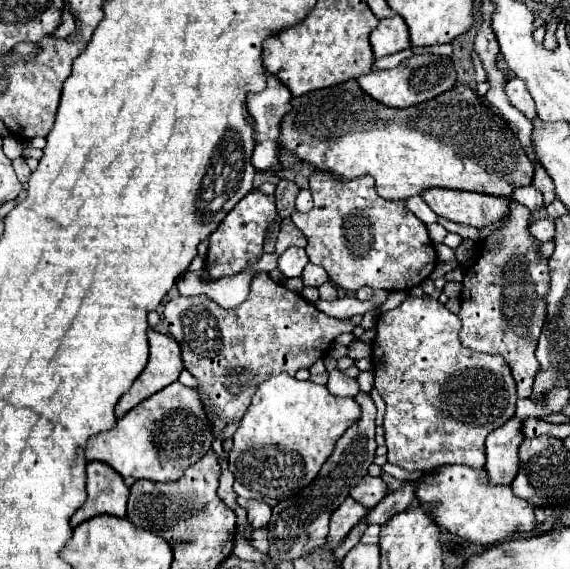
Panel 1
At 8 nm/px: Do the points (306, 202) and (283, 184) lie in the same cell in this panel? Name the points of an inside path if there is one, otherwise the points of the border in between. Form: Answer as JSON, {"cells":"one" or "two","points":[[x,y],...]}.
{"cells":"two","points":[[297,210],[295,208],[295,198],[296,195],[300,192],[300,189]]}

